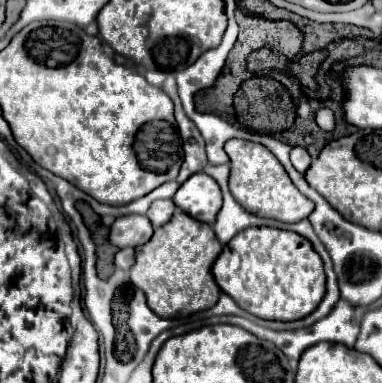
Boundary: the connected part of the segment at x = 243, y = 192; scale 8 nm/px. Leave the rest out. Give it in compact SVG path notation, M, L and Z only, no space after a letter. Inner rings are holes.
M232 139L226 143L226 153L230 157L230 193L248 213L282 223L296 223L314 211L314 203L294 187L282 163L264 145Z

